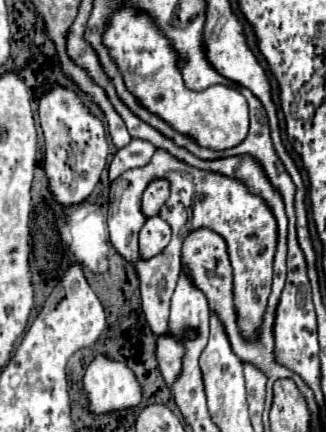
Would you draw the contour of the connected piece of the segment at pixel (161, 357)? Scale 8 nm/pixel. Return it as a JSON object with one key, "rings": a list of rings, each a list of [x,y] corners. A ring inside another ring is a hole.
{"rings":[[[170,336],[158,338],[158,366],[168,386],[172,386],[178,380],[182,372],[182,358],[184,358],[182,344],[178,344]]]}

